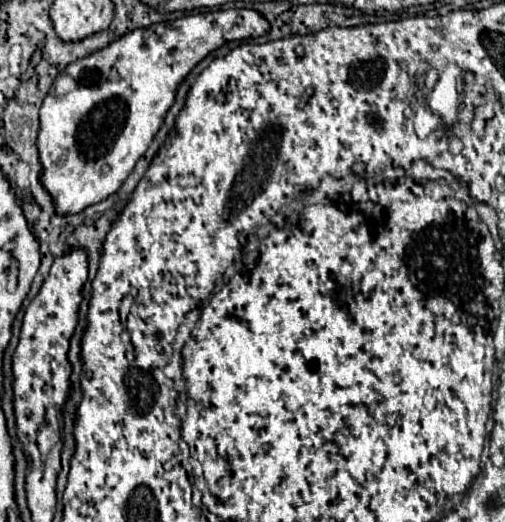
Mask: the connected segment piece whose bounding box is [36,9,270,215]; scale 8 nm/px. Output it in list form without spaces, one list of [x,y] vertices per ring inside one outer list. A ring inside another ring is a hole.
[[[218,9],[218,11],[188,15],[188,17],[176,19],[176,21],[172,21],[172,23],[168,23],[168,25],[166,25],[166,23],[156,23],[156,25],[150,25],[150,27],[146,27],[146,29],[134,29],[134,31],[122,35],[120,39],[116,39],[114,43],[110,43],[108,47],[104,47],[104,49],[100,49],[100,51],[96,51],[96,53],[84,57],[84,59],[78,59],[78,61],[70,63],[70,65],[64,69],[64,73],[68,73],[68,75],[74,79],[76,87],[74,87],[70,93],[66,93],[64,97],[56,97],[54,93],[48,93],[48,95],[46,95],[46,99],[44,99],[42,107],[40,107],[40,131],[38,131],[38,141],[36,141],[36,145],[38,145],[38,159],[40,159],[40,165],[42,165],[40,183],[42,183],[44,189],[50,193],[56,213],[58,213],[58,215],[74,215],[74,213],[80,213],[82,209],[86,209],[86,207],[90,207],[90,205],[94,205],[94,203],[98,203],[98,201],[104,201],[108,195],[112,195],[112,193],[124,183],[124,179],[126,179],[126,177],[130,175],[130,171],[134,169],[136,161],[144,155],[144,151],[146,151],[148,145],[152,143],[154,135],[158,133],[158,129],[160,129],[162,123],[164,123],[166,111],[168,111],[168,109],[172,107],[172,103],[174,103],[176,89],[178,89],[180,81],[194,69],[194,65],[200,63],[210,51],[222,47],[222,45],[228,43],[228,41],[242,41],[242,39],[250,39],[250,37],[260,37],[260,35],[264,35],[264,33],[268,33],[268,31],[270,31],[270,23],[268,23],[258,11],[254,11],[254,9],[228,9],[228,11],[226,11],[226,9]],[[112,67],[116,67],[116,71],[118,71],[118,75],[116,75],[114,79],[110,79],[110,69],[112,69]]]

